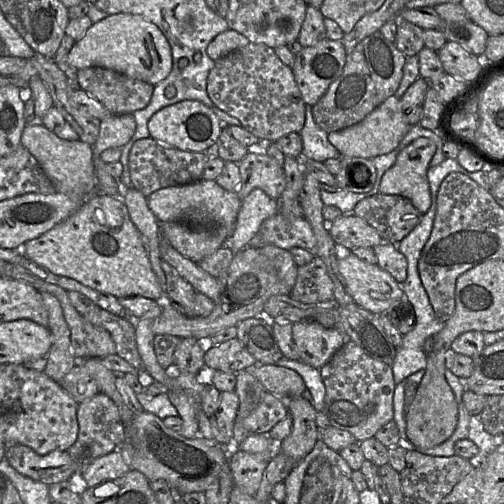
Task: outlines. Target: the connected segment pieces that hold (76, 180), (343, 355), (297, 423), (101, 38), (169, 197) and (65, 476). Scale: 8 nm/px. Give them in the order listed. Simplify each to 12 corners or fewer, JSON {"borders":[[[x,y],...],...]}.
{"borders":[[[26,125],[24,146],[57,192],[97,193],[92,145]],[[346,341],[319,371],[322,412],[360,443],[393,420],[391,365]],[[302,395],[285,400],[292,429],[282,452],[294,465],[320,431],[317,411]],[[110,14],[67,59],[152,85],[169,75],[171,46],[146,18]],[[215,180],[157,190],[160,223],[234,228],[242,200]],[[7,447],[17,472],[47,485],[67,481],[74,464],[67,450],[40,455]]]}

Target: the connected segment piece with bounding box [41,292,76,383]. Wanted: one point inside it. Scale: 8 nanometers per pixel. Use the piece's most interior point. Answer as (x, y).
(60, 361)

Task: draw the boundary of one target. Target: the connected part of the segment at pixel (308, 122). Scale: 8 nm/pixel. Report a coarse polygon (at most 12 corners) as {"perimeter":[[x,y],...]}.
{"perimeter":[[306,104],[302,158],[341,159]]}

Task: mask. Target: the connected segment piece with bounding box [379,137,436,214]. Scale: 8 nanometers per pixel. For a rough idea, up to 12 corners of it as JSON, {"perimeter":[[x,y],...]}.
{"perimeter":[[436,144],[407,145],[383,175],[379,192],[431,207],[427,171]]}

